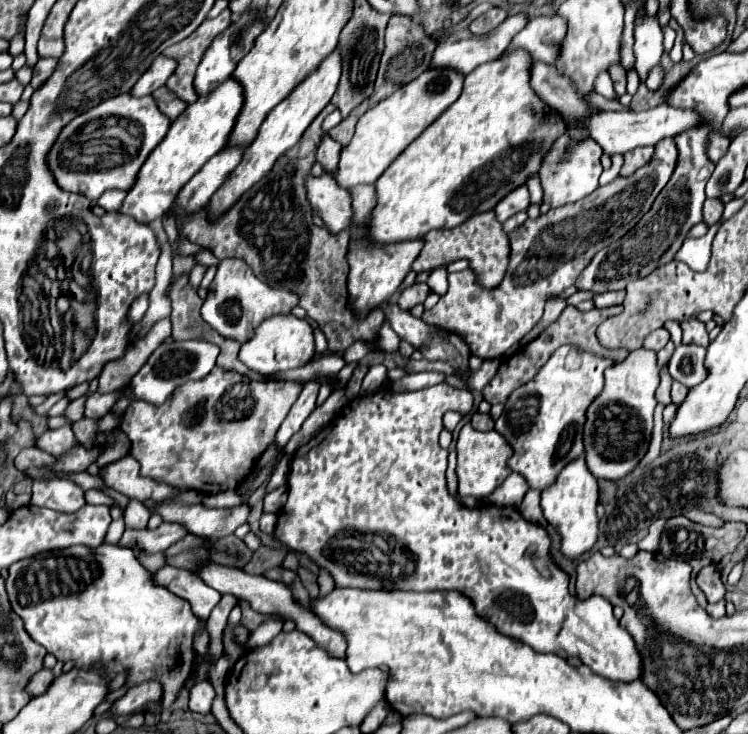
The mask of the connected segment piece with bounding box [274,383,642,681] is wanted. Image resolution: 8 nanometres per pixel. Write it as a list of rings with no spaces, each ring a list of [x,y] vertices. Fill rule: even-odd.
[[[438,383],[434,387],[426,387],[414,393],[390,393],[390,391],[378,391],[372,395],[356,397],[350,401],[350,405],[332,421],[332,425],[324,427],[316,437],[312,437],[306,445],[302,445],[294,459],[292,459],[292,469],[288,477],[288,501],[282,507],[278,515],[278,523],[274,529],[276,539],[286,545],[288,549],[300,551],[308,555],[318,567],[324,567],[332,573],[336,585],[348,585],[348,587],[368,587],[368,589],[416,589],[416,591],[432,591],[432,589],[458,589],[466,597],[474,601],[476,611],[492,621],[504,635],[516,637],[530,645],[532,649],[538,649],[540,653],[558,653],[560,657],[580,657],[584,665],[588,665],[596,675],[610,677],[614,681],[632,681],[640,679],[640,669],[642,669],[642,659],[636,651],[636,645],[632,637],[628,635],[626,629],[620,627],[618,619],[612,613],[612,603],[602,597],[602,595],[592,595],[588,599],[578,599],[570,595],[568,591],[568,575],[558,569],[550,555],[550,537],[546,529],[542,529],[536,523],[526,521],[518,509],[514,507],[476,507],[476,509],[466,509],[456,505],[456,501],[448,495],[446,491],[446,467],[448,467],[448,451],[438,445],[438,435],[444,429],[442,425],[442,415],[448,409],[472,409],[472,393],[468,389],[456,389],[446,383]]]

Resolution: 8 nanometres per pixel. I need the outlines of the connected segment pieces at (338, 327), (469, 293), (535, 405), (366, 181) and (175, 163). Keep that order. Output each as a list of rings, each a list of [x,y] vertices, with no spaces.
[[[328,105],[304,131],[302,139],[286,151],[274,165],[272,173],[254,185],[244,197],[234,205],[228,215],[210,223],[206,213],[200,211],[182,221],[182,233],[190,237],[192,243],[208,247],[218,259],[236,257],[252,267],[256,277],[270,287],[288,289],[298,295],[300,307],[312,317],[328,339],[328,351],[342,353],[358,339],[374,339],[384,321],[384,313],[374,309],[364,321],[352,319],[346,311],[346,277],[348,263],[346,251],[350,241],[350,231],[344,229],[344,237],[332,235],[326,227],[318,227],[312,221],[312,209],[306,201],[304,177],[310,173],[314,163],[316,145],[322,137],[322,119],[332,113],[336,105]]]
[[[662,139],[656,143],[652,159],[646,165],[642,165],[640,169],[636,169],[632,175],[628,175],[628,177],[618,175],[612,183],[598,187],[594,193],[590,193],[588,197],[584,197],[578,203],[550,209],[546,215],[540,215],[538,219],[526,219],[518,229],[514,229],[510,233],[510,263],[508,263],[506,275],[498,287],[486,289],[484,285],[480,285],[478,277],[472,269],[464,269],[460,273],[448,273],[450,287],[448,287],[446,295],[440,297],[436,307],[424,311],[422,319],[432,325],[438,325],[442,329],[460,333],[468,341],[472,353],[482,359],[502,357],[510,347],[518,345],[518,341],[539,322],[544,313],[544,299],[548,295],[556,295],[556,293],[562,293],[568,287],[572,287],[576,283],[578,275],[586,269],[586,265],[592,261],[592,257],[600,249],[608,247],[610,243],[616,243],[644,217],[644,213],[650,209],[656,195],[668,183],[672,169],[676,165],[676,157],[678,157],[676,143],[672,139]]]
[[[564,345],[548,359],[532,381],[518,387],[508,397],[504,413],[496,419],[496,431],[504,435],[506,441],[514,441],[510,443],[514,455],[510,457],[508,467],[520,473],[530,489],[544,491],[570,461],[584,453],[584,409],[588,409],[592,399],[602,391],[604,369],[610,365],[610,359]]]
[[[430,69],[408,85],[402,85],[394,95],[380,101],[376,107],[370,107],[358,119],[352,141],[340,151],[340,161],[334,171],[338,185],[344,189],[372,185],[430,123],[460,97],[462,81],[464,77],[452,69]]]
[[[228,79],[224,85],[216,87],[214,93],[204,95],[196,103],[188,105],[184,113],[180,113],[180,117],[172,121],[164,141],[144,161],[136,177],[136,183],[128,189],[126,199],[122,201],[118,213],[128,215],[138,223],[146,225],[162,217],[170,209],[176,193],[202,169],[202,165],[212,155],[216,155],[226,145],[232,125],[240,113],[240,107],[242,107],[242,87],[234,79]]]

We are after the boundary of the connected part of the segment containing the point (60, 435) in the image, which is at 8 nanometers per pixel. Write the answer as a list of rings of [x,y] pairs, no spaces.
[[[66,425],[66,429],[54,429],[54,431],[40,435],[36,439],[36,445],[56,457],[62,457],[62,455],[66,455],[66,451],[70,451],[74,445],[78,445],[78,441],[74,437],[72,427]]]

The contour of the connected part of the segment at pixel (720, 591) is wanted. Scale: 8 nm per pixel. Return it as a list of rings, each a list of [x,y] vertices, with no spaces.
[[[710,563],[710,565],[702,567],[698,571],[698,575],[696,575],[696,585],[704,591],[708,603],[720,601],[724,597],[724,593],[726,593],[726,587],[724,587],[724,583],[720,579],[720,573],[718,573],[716,565],[718,563]]]

